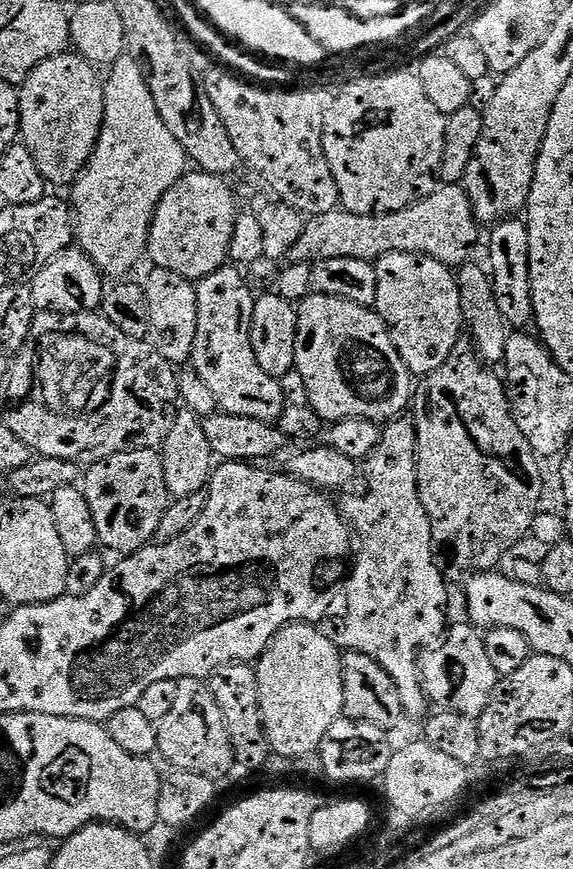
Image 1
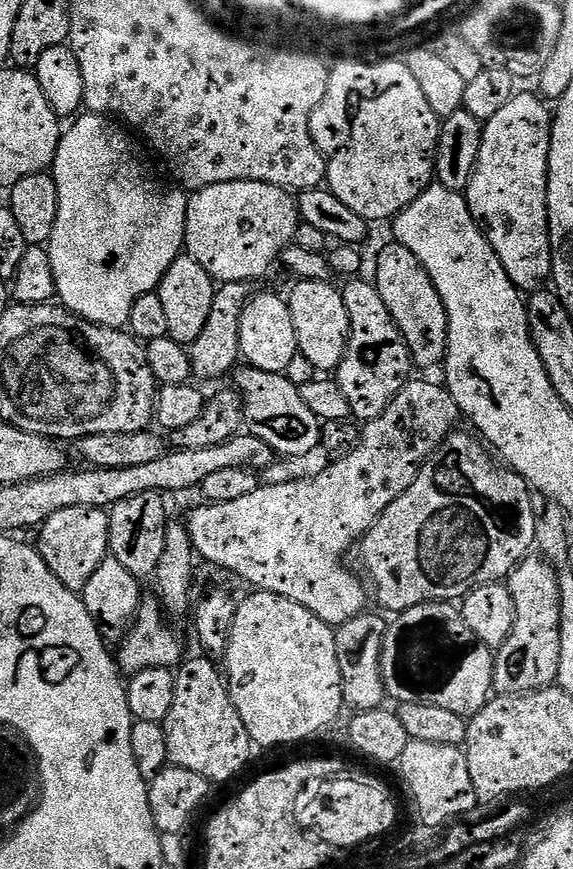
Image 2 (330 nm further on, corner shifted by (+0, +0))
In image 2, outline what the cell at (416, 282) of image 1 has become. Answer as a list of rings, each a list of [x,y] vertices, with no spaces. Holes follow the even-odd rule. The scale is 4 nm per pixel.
[[[389,242],[376,256],[374,283],[378,294],[382,294],[382,302],[386,302],[386,310],[390,310],[390,318],[394,318],[402,338],[408,343],[413,365],[432,368],[436,364],[437,367],[448,355],[448,315],[422,262],[418,262],[406,246]]]

